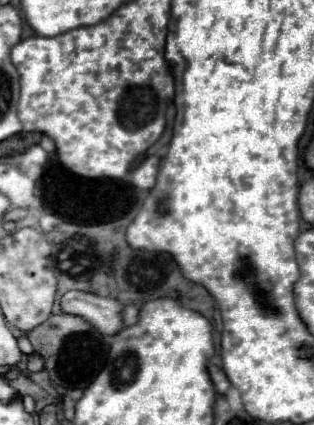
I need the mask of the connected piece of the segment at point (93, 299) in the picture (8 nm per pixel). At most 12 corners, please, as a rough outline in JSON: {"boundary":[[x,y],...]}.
{"boundary":[[68,291],[60,307],[84,317],[104,335],[124,327],[124,305],[84,291]]}

